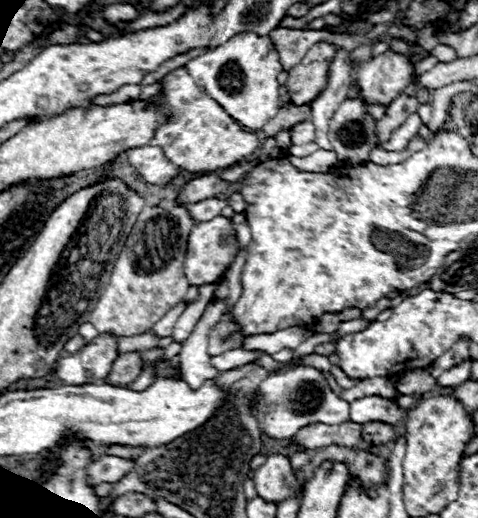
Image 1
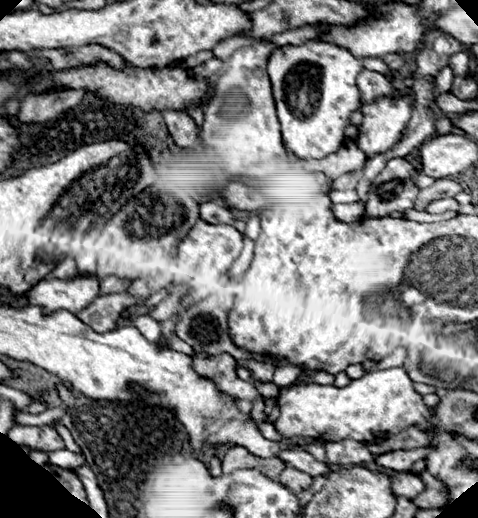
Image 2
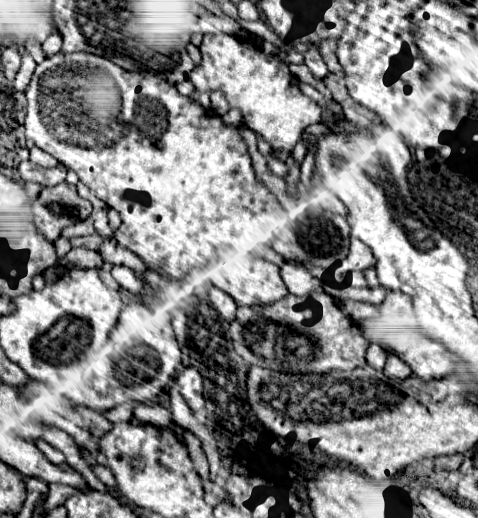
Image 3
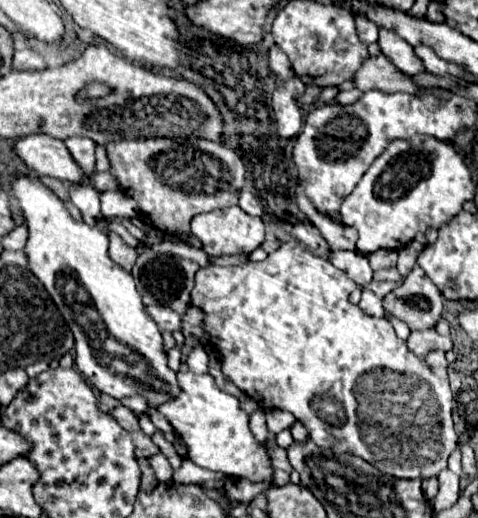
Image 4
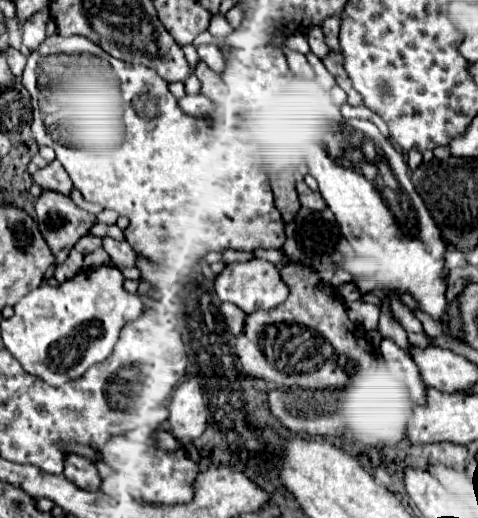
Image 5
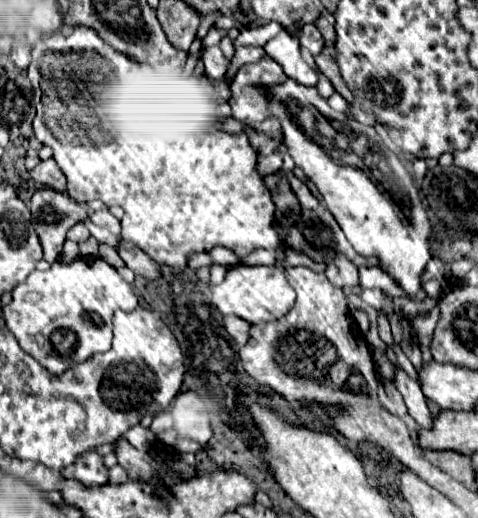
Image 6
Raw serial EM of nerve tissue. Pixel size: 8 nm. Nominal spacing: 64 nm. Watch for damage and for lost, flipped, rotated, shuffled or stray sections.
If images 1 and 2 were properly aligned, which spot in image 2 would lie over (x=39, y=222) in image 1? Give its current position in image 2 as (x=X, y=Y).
(x=69, y=141)

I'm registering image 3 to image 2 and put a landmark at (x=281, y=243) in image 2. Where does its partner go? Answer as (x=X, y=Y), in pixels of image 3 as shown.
(x=178, y=246)

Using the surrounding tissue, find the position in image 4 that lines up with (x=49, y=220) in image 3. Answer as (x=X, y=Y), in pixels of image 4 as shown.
(x=422, y=291)

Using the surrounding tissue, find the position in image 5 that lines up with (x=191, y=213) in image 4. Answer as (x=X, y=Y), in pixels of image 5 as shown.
(x=287, y=301)

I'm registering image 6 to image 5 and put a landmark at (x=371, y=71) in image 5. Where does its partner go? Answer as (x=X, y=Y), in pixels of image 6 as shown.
(x=370, y=74)

